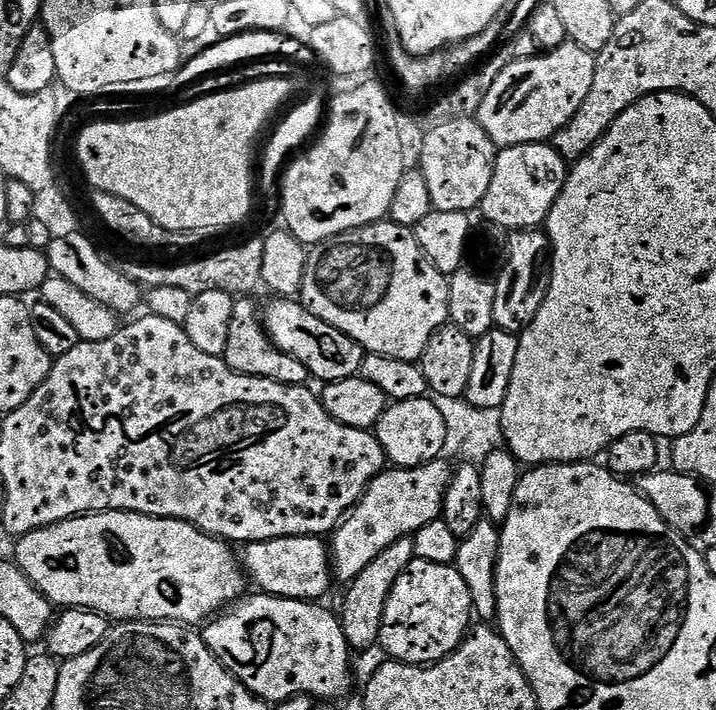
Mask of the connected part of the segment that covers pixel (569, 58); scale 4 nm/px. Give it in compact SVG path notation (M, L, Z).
M571 42L558 46L553 52L516 58L513 64L508 64L505 68L503 65L496 73L494 86L490 86L486 98L480 103L478 119L482 130L486 130L486 134L495 142L497 149L551 141L552 135L565 128L570 118L578 114L582 102L586 102L586 96L594 86L595 69L595 55Z

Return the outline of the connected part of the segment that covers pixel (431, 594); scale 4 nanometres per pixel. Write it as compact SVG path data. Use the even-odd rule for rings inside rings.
M414 559L388 596L379 643L384 644L391 659L404 664L437 664L464 643L473 624L470 590L458 569L451 564Z

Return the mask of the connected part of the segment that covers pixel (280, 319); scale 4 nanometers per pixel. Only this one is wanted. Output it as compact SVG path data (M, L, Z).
M276 298L273 304L263 309L264 329L269 338L276 343L276 348L293 356L302 366L306 366L309 377L320 379L324 384L333 384L357 375L364 367L365 351L358 343L350 339L342 330L322 322L303 303L292 298Z

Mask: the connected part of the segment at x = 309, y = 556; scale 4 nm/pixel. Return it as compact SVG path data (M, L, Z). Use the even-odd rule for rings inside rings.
M287 536L273 540L260 540L243 549L244 571L254 583L260 586L261 593L281 596L287 600L323 601L328 587L334 584L334 569L330 548L318 536Z

